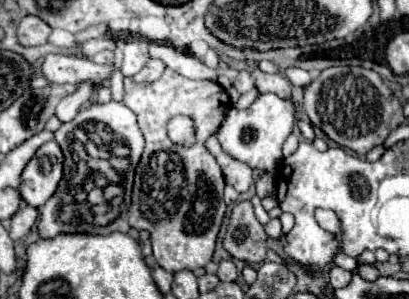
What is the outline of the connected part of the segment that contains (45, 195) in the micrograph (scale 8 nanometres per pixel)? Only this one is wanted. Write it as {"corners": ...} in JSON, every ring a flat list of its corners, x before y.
{"corners":[[50,140,38,148,34,158,22,172,20,186,20,194,30,206,44,206,46,200,56,192,58,182,62,178,62,164,64,154,56,140]]}

